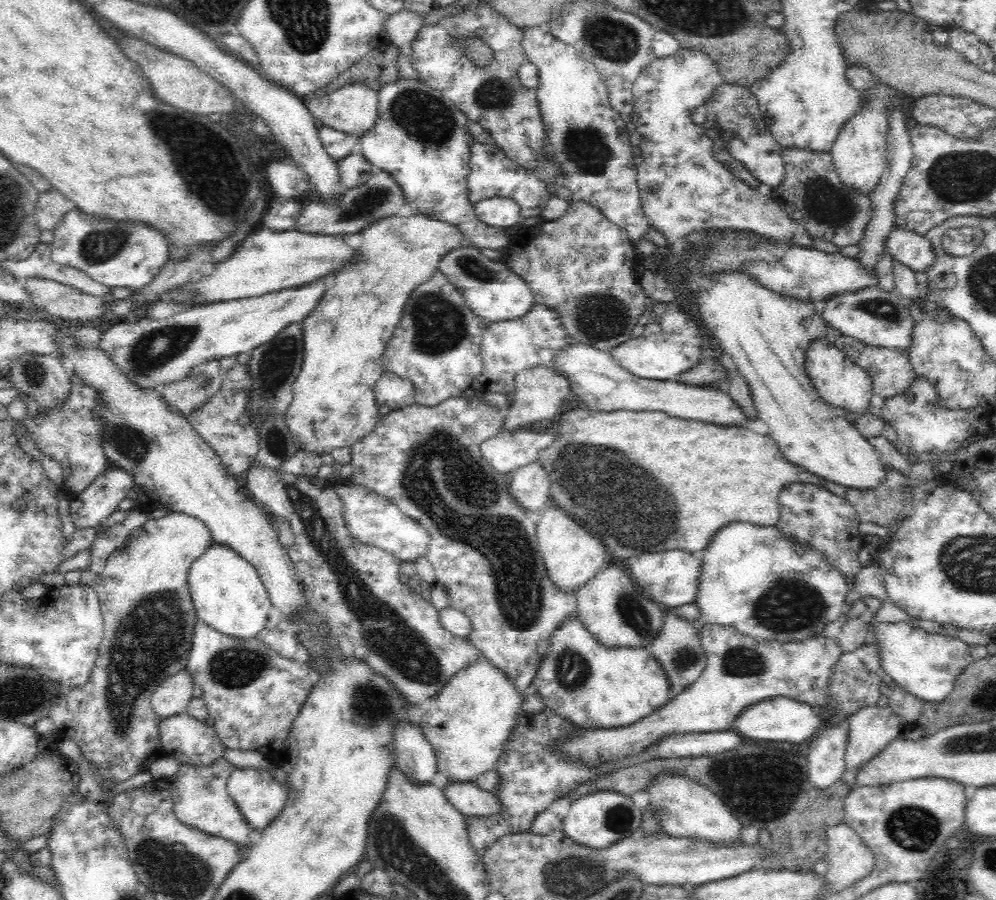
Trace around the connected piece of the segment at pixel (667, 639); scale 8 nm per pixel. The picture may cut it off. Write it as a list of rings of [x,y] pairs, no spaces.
[[[665,609],[664,628],[652,642],[652,646],[654,658],[658,660],[672,685],[672,698],[684,693],[704,671],[707,661],[701,646],[699,628],[694,622],[674,614],[674,610]]]

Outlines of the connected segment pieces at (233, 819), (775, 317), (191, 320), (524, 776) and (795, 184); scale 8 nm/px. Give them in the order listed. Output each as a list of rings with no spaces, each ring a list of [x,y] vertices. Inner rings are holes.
[[[223,757],[218,758],[212,765],[196,767],[181,765],[178,772],[168,780],[168,791],[173,802],[173,812],[176,818],[185,825],[201,830],[212,836],[220,836],[249,848],[248,834],[250,827],[236,808],[234,801],[227,791],[229,776],[236,767]]]
[[[722,271],[715,275],[700,275],[700,278],[696,275],[696,278],[693,279],[692,276],[680,275],[684,279],[691,278],[690,290],[698,303],[702,320],[704,320],[703,324],[718,338],[718,342],[720,342],[724,354],[727,354],[731,363],[747,382],[752,395],[753,405],[757,410],[757,418],[764,420],[764,423],[766,423],[768,427],[767,434],[776,443],[780,454],[793,465],[797,465],[813,475],[817,474],[822,478],[826,478],[826,480],[832,480],[832,482],[836,482],[836,484],[842,484],[842,486],[846,486],[847,488],[874,488],[874,486],[878,486],[878,484],[884,480],[884,476],[886,476],[886,473],[884,473],[886,469],[884,469],[884,465],[877,458],[879,453],[868,443],[868,439],[855,428],[853,422],[842,419],[840,415],[834,413],[834,407],[823,403],[823,400],[820,398],[820,395],[817,393],[817,390],[814,388],[808,376],[805,365],[808,347],[814,341],[826,340],[830,329],[823,319],[823,316],[816,312],[815,306],[810,302],[800,301],[800,299],[780,297],[778,293],[772,293],[770,290],[763,288],[756,280],[753,280],[751,276],[746,275],[744,271]]]
[[[326,274],[296,289],[192,307],[167,319],[146,316],[136,324],[116,323],[103,332],[99,347],[112,357],[114,364],[134,384],[162,388],[164,384],[186,376],[188,370],[206,360],[249,352],[264,342],[270,342],[288,324],[303,321],[318,306],[334,282],[335,274]]]
[[[544,709],[537,715],[529,716],[520,726],[517,736],[503,746],[495,767],[500,774],[501,785],[494,791],[500,799],[503,811],[491,817],[470,817],[466,821],[470,849],[474,853],[482,856],[499,838],[528,831],[534,816],[546,810],[558,796],[582,784],[590,784],[600,774],[606,774],[607,768],[591,770],[584,764],[563,760],[556,751],[552,751],[552,742],[564,738],[570,732],[571,726],[570,721],[558,717],[550,709]]]
[[[781,146],[781,158],[786,182],[782,188],[772,192],[771,197],[784,205],[792,220],[803,226],[812,238],[822,238],[837,247],[858,244],[873,214],[870,196],[856,195],[841,184],[830,152]]]

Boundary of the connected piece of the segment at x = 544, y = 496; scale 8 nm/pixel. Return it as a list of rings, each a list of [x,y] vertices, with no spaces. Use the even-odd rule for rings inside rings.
[[[537,458],[534,462],[515,470],[508,485],[512,498],[524,509],[543,511],[550,504],[551,482]]]

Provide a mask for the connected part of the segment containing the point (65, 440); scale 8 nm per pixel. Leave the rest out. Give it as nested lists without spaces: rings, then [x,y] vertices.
[[[72,378],[71,393],[68,395],[67,401],[63,407],[60,405],[54,405],[47,415],[40,413],[33,420],[26,417],[25,420],[18,424],[24,425],[26,431],[30,432],[34,437],[35,444],[39,446],[39,450],[50,456],[53,460],[56,460],[58,464],[63,468],[63,485],[70,498],[76,498],[79,494],[82,494],[94,480],[98,474],[102,474],[106,470],[106,455],[104,449],[102,449],[102,426],[96,421],[94,417],[94,408],[100,404],[100,394],[96,393],[92,387],[88,387],[80,381],[80,379]]]

